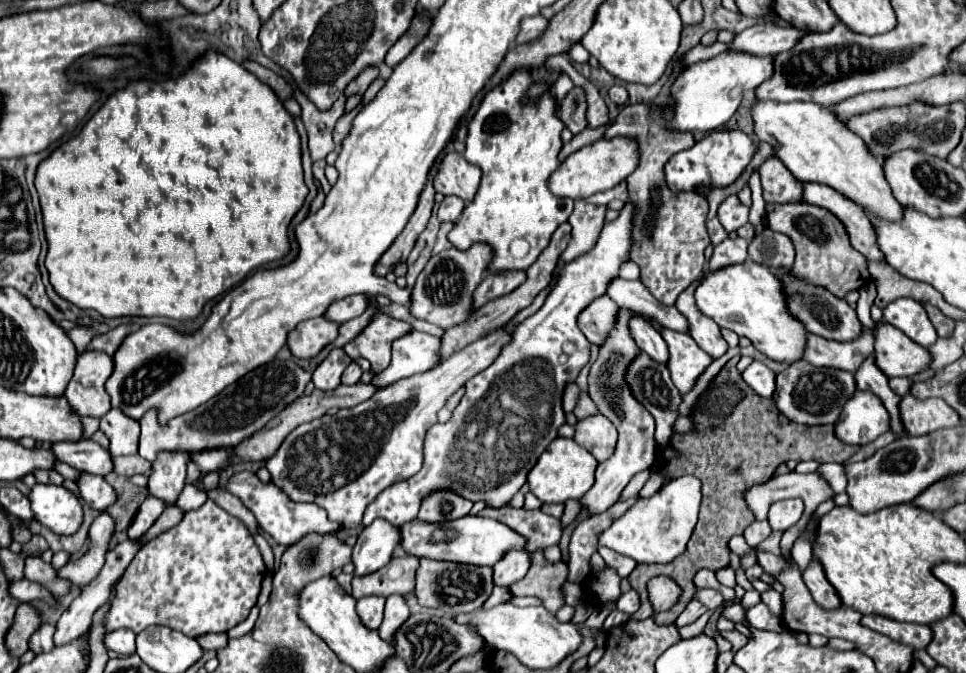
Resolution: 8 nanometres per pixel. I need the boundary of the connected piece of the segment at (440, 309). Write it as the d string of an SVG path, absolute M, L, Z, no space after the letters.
M475 243L471 245L471 249L465 249L465 251L449 247L433 255L427 261L425 269L419 273L411 289L411 301L407 305L409 313L441 329L449 329L451 325L459 325L467 321L467 317L475 313L473 293L479 287L479 281L483 279L483 273L487 271L491 257L493 257L493 249L487 243Z

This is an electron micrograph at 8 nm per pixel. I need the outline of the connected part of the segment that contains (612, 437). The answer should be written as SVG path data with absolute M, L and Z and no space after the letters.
M601 413L579 419L575 425L573 441L585 447L599 463L605 461L617 443L617 429Z

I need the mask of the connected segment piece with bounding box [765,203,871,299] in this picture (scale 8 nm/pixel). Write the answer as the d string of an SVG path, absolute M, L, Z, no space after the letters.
M771 203L767 205L765 219L769 229L787 235L795 245L797 255L791 267L793 277L829 289L839 299L845 299L849 291L861 289L871 281L871 275L867 273L867 257L863 257L857 249L851 249L847 229L843 229L843 223L833 213L827 213L827 209L807 203Z

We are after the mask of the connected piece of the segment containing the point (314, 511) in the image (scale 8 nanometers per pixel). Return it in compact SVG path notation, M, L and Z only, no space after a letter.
M241 471L235 473L227 487L229 493L233 493L235 497L241 499L241 503L255 515L259 527L269 533L277 543L281 545L293 545L299 537L317 531L317 533L337 533L339 525L327 519L327 513L323 509L319 509L319 505L315 503L295 503L287 497L287 493L283 493L279 487L275 487L273 481L269 483L261 483L259 477L253 471Z

